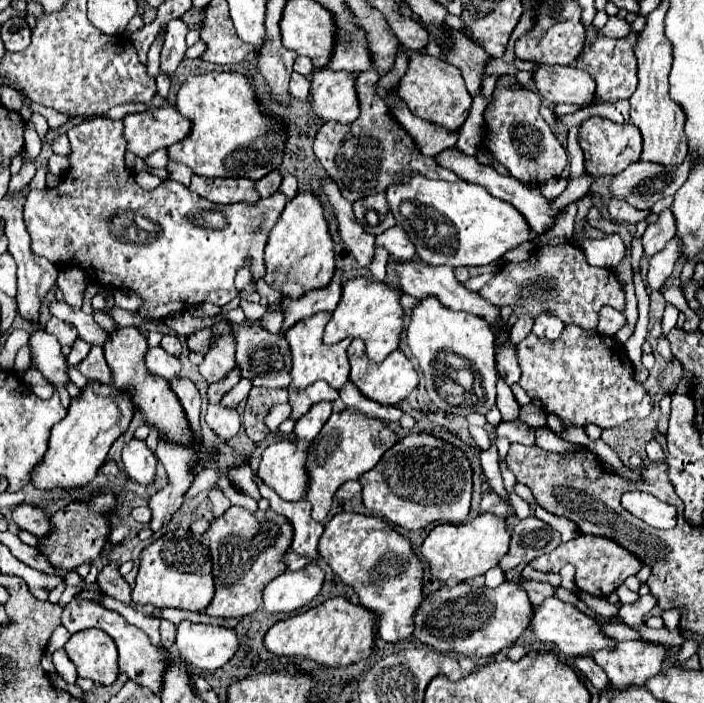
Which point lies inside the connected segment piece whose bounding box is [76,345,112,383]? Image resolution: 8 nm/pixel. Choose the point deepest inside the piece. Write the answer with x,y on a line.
94,367

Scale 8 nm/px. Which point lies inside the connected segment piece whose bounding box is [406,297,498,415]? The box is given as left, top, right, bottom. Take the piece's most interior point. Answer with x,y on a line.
434,329

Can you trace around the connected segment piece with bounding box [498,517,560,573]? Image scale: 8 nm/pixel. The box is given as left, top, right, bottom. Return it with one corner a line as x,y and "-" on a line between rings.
528,517
514,525
510,551
500,559
498,567
506,573
518,565
530,563
532,559
550,553
560,545
560,533
536,517

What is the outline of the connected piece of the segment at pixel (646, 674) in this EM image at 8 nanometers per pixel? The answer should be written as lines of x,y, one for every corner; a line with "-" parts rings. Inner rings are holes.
646,641
618,643
612,651
596,651
592,659
606,671
614,687
642,687
664,663
666,649

